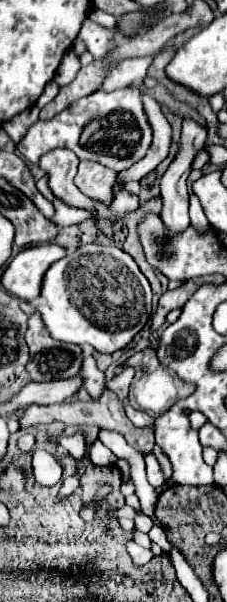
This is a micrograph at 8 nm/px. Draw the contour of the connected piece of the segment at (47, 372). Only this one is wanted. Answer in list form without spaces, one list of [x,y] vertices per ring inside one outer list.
[[[37,312],[29,316],[29,328],[25,334],[29,346],[27,372],[33,382],[51,382],[65,380],[79,374],[81,366],[81,348],[75,344],[53,340],[43,326],[43,320]]]

